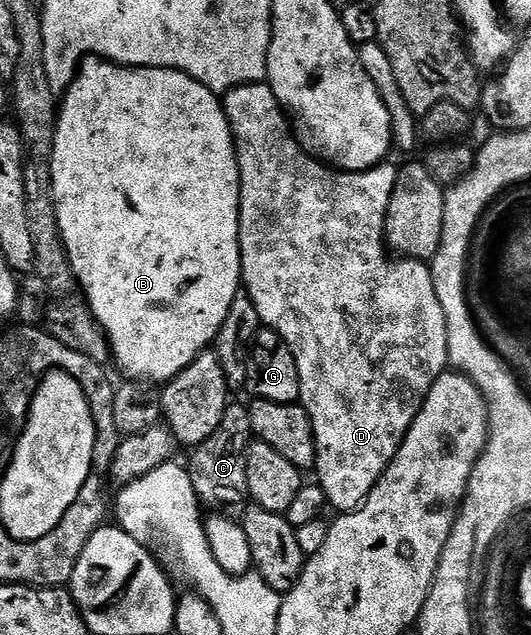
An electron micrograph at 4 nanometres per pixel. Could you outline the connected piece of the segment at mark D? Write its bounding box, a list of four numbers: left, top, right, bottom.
[223,83,449,514]

